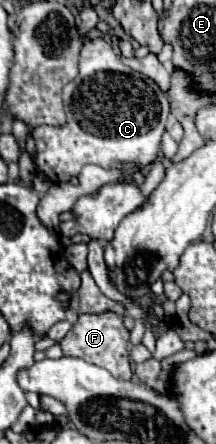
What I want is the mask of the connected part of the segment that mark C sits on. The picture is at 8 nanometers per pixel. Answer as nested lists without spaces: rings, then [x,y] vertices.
[[[95,38],[83,46],[79,74],[63,88],[63,106],[67,114],[65,126],[39,126],[33,130],[37,146],[33,164],[49,182],[69,182],[73,176],[79,176],[85,164],[97,164],[101,168],[141,168],[155,160],[169,116],[167,96],[151,78],[123,64],[107,40]]]

